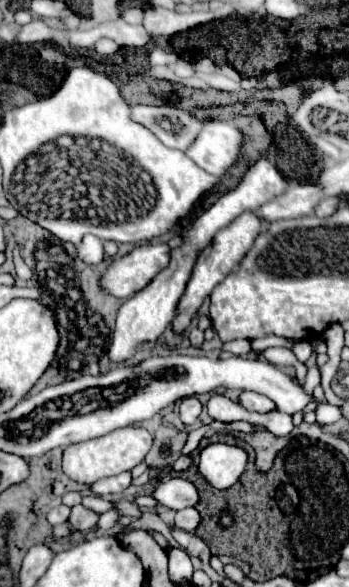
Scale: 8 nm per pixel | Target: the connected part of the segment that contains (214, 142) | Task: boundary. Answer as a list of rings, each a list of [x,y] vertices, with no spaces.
[[[205,121],[195,143],[185,151],[201,169],[223,177],[243,153],[245,135],[227,121]]]

